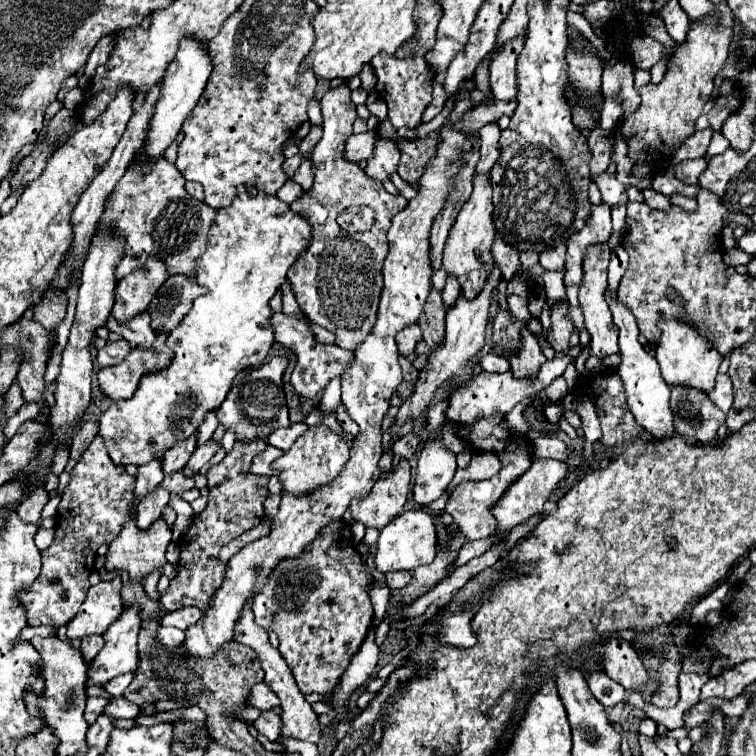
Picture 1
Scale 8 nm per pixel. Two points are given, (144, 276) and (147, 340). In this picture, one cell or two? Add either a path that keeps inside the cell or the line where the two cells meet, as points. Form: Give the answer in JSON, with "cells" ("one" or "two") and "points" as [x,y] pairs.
{"cells":"two","points":[[112,314],[113,317],[117,321],[119,321],[119,323],[127,324],[132,319],[132,316],[138,315],[140,312],[143,311],[148,311]]}

